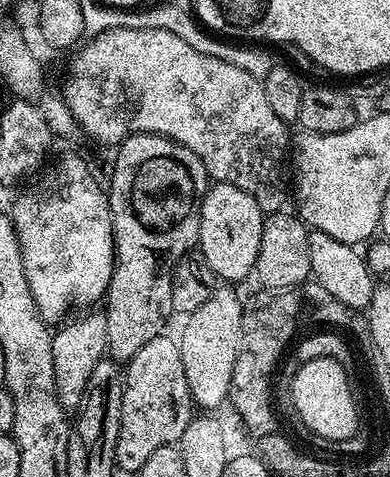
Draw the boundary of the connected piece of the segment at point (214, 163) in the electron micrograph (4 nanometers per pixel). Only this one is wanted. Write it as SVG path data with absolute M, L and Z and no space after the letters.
M120 26L114 30L104 30L102 34L92 35L88 40L90 42L87 43L88 41L86 41L76 51L78 54L69 62L69 75L65 78L63 99L74 114L74 118L81 129L89 138L91 136L97 142L113 142L112 144L120 144L133 134L158 134L163 138L170 138L171 141L179 143L180 146L191 148L191 152L195 152L195 156L199 156L203 168L209 173L210 179L214 183L226 182L243 192L247 192L255 199L259 208L266 215L276 214L284 207L281 205L285 202L285 178L281 175L281 169L285 166L285 149L289 146L290 127L282 118L275 116L271 104L267 104L262 79L243 72L243 68L235 68L235 64L227 64L227 60L215 60L215 56L195 52L195 48L191 48L191 44L187 44L187 40L179 40L179 36L175 36L166 30L143 30L140 26L135 28Z

